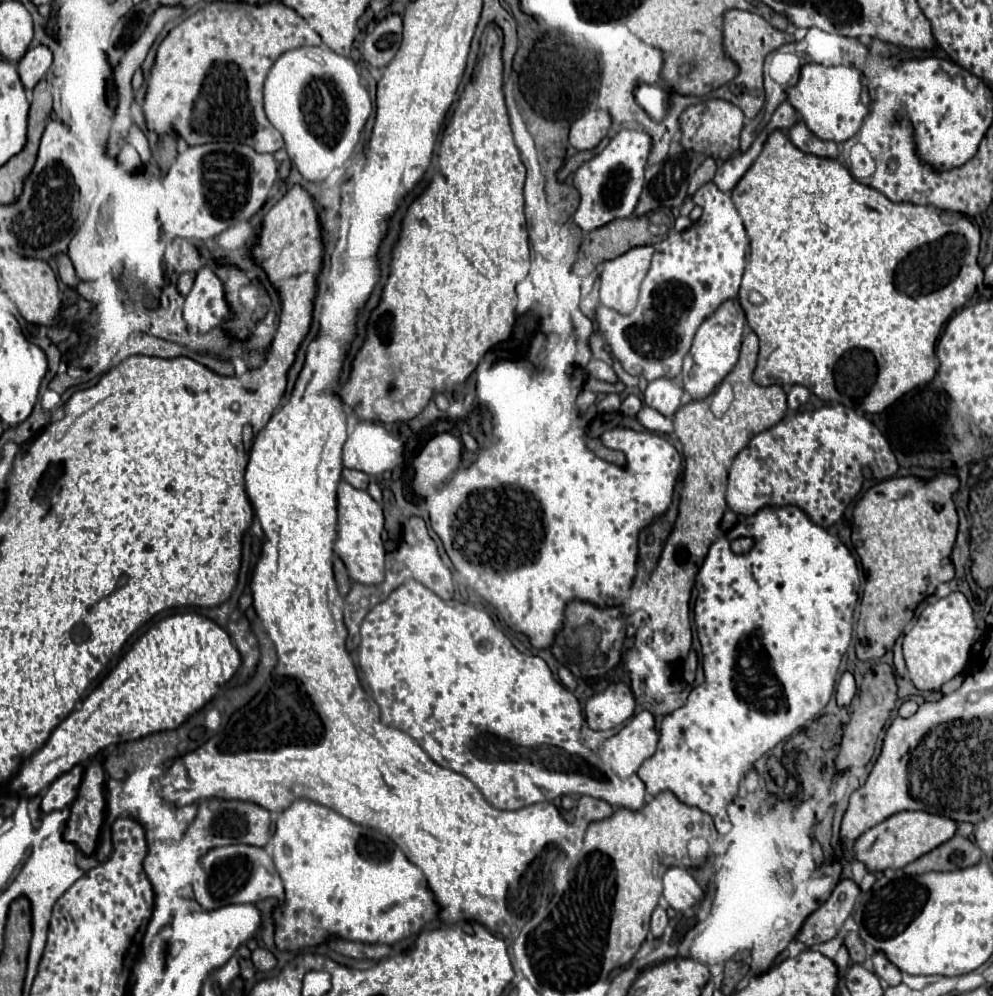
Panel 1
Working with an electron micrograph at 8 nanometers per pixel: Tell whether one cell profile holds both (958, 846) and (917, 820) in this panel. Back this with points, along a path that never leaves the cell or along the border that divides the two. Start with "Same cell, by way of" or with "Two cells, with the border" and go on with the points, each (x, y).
Two cells, with the border (902, 870), (909, 863), (940, 847), (957, 834)

